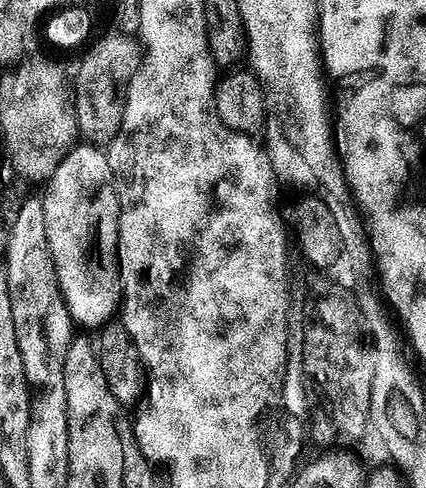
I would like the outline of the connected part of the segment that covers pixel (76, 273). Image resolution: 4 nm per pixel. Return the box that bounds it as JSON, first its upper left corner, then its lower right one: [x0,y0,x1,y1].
[42,142,122,330]

